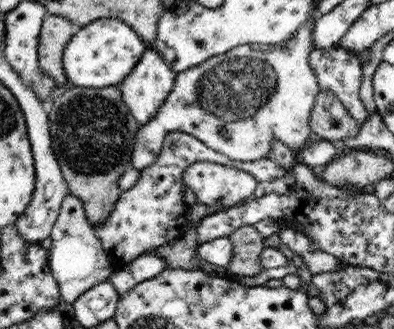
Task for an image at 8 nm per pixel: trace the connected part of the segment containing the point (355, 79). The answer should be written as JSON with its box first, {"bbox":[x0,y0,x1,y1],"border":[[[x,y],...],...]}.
{"bbox":[308,46,370,123],"border":[[[334,46],[328,50],[314,49],[309,54],[308,62],[317,78],[320,90],[331,92],[344,105],[352,118],[363,123],[370,114],[359,97],[363,66],[357,52],[340,46]]]}

